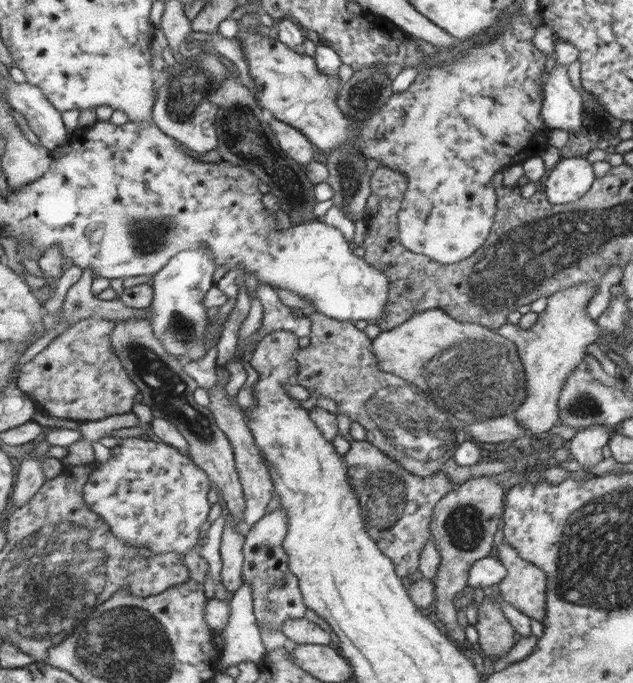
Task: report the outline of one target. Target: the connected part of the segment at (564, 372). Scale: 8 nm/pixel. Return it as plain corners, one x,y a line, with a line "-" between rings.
582,282
582,285
550,294
532,328
516,329
509,323
495,328
497,334
511,339
518,346
519,358
526,368
528,397
512,416
526,428
528,434
545,432
557,422
557,399
565,379
582,364
585,348
603,333
598,323
587,316
587,303
592,293
595,294
594,282

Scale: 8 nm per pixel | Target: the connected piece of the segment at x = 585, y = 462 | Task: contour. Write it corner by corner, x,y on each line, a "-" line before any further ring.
591,425
581,428
567,441
569,457
575,459
582,470
595,466
602,459
603,446
611,435
609,426

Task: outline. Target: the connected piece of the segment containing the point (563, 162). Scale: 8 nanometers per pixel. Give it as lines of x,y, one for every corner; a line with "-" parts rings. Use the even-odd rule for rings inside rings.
583,157
559,158
545,179
546,201
567,205
583,197
594,182
593,172

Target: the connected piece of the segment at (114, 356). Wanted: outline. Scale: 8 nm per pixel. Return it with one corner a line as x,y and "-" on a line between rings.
88,318
75,323
20,368
18,386
36,402
38,408
57,418
82,423
132,413
135,396
141,390
138,383
128,374
126,366
114,349
112,335
115,327
116,322
111,318
100,320

